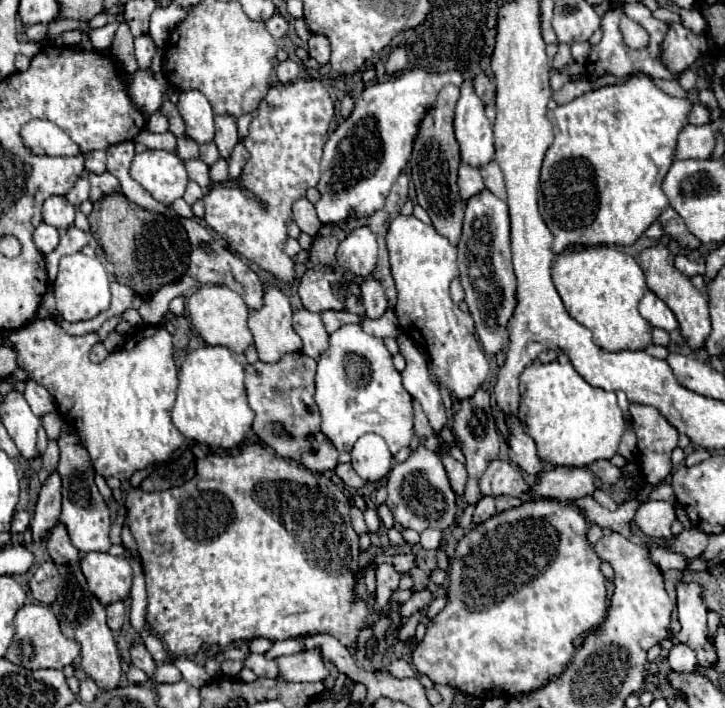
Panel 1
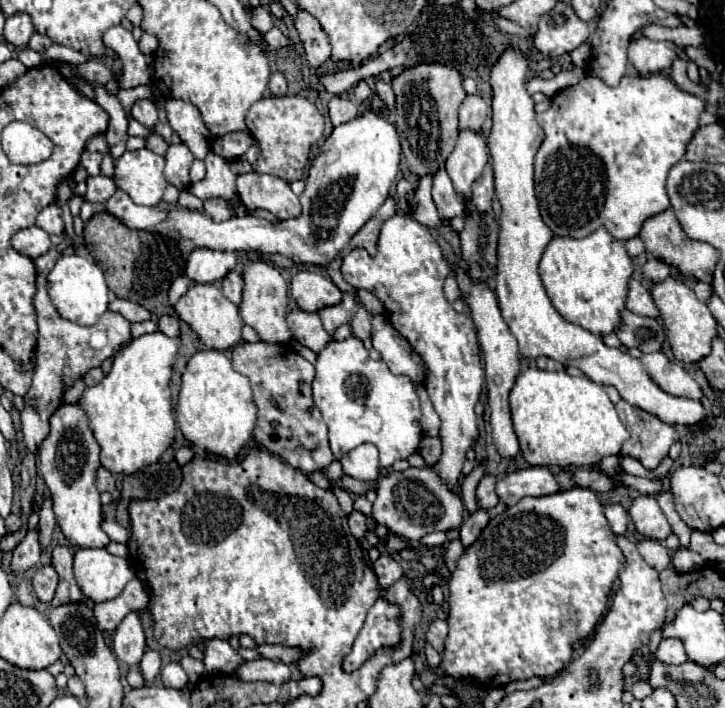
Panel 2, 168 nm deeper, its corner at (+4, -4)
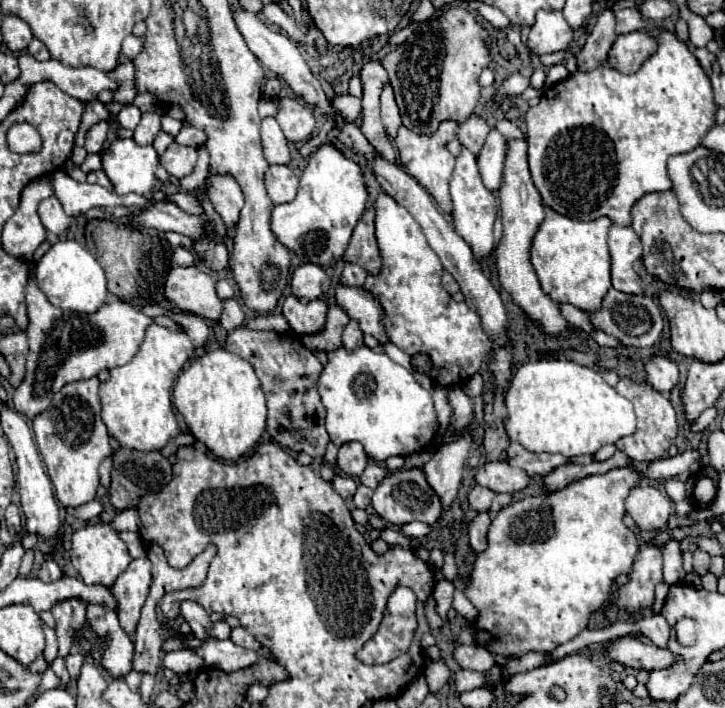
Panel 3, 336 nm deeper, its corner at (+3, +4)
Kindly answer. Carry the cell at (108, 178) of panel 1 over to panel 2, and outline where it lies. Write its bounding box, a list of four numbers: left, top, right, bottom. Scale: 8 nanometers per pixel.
[85,174,115,204]

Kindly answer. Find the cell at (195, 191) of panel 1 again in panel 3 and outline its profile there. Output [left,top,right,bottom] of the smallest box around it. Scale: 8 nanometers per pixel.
[206,174,244,230]

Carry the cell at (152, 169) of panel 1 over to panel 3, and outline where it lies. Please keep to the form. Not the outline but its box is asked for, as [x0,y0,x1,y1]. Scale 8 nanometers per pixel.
[102,138,160,194]

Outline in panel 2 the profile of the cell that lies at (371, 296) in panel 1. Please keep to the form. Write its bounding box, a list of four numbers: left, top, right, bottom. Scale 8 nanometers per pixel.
[349,306,371,342]

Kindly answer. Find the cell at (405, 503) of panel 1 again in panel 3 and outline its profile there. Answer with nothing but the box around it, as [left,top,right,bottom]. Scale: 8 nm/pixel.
[372,468,442,526]

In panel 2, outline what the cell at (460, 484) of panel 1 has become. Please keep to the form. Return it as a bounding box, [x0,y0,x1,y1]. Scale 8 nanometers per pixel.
[419,436,441,466]

